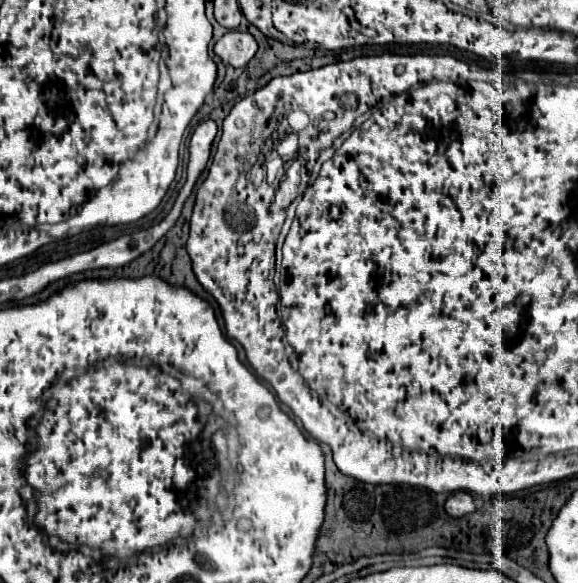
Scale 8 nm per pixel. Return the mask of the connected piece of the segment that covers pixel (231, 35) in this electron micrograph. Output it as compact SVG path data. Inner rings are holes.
M227 32L217 44L215 44L215 54L223 60L229 62L235 68L245 66L257 52L257 42L249 32Z

